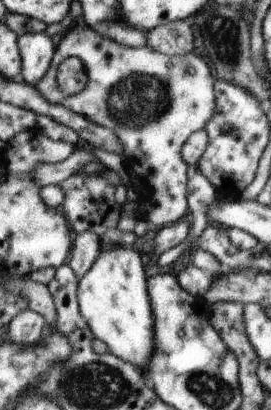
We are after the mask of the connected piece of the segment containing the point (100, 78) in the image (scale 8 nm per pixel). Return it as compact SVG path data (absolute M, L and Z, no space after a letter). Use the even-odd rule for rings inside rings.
M79 24L79 28L71 31L64 38L57 39L57 49L56 55L51 65L51 70L47 73L47 76L35 86L51 101L56 104L62 104L66 106L68 109L75 111L77 114L83 115L87 117L90 121L97 123L98 125L110 128L118 138L118 141L121 141L122 144L122 156L125 160L125 167L130 178L129 187L138 193L138 213L141 219L145 221L151 222L153 225L164 228L165 226L169 226L170 224L176 224L179 222L182 217L189 215L189 203L188 203L188 180L189 180L189 169L190 166L184 159L184 145L189 140L189 137L193 136L193 133L197 131L205 129L205 127L209 124L209 121L212 121L213 115L215 115L217 110L217 103L215 103L215 89L213 89L213 75L211 75L211 71L209 71L209 61L207 61L206 56L203 52L194 51L188 52L185 54L169 56L159 51L153 50L149 46L139 46L135 48L134 46L127 46L121 44L120 42L114 41L111 38L105 38L103 35L100 35L96 30L93 30L89 25ZM76 56L80 58L81 61L84 62L84 69L88 74L88 83L85 89L83 89L80 93L77 93L73 96L66 96L63 90L60 89L60 83L58 82L58 72L60 66L71 57Z

